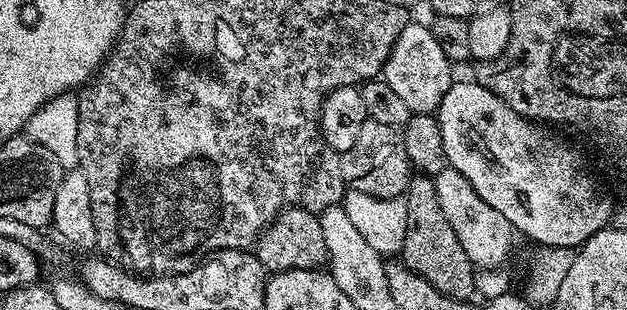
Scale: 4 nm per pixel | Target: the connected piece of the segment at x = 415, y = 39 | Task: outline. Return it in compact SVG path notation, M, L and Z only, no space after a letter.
M412 21L404 26L401 36L397 36L397 40L387 56L387 62L383 65L381 78L382 81L389 84L389 88L393 88L393 92L397 92L397 96L401 96L401 100L405 100L405 104L409 104L412 114L434 115L439 109L445 92L449 92L451 87L453 64L447 59L445 52L441 52L441 44L437 44L437 40L431 35L430 29L424 23L422 26L421 23L414 22Z

